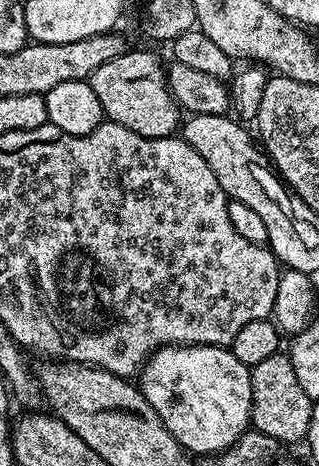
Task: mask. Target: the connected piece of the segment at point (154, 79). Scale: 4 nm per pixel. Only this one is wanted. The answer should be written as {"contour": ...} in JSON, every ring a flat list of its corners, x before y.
{"contour":[[133,49,116,59,108,59,104,67,96,67,96,71,88,79,92,91,96,91,96,96,100,98,103,114,120,127,128,127,128,131,136,131,136,135,145,137,173,137,180,129,180,110,174,96,166,88,166,69,152,54,145,53,142,49]]}

